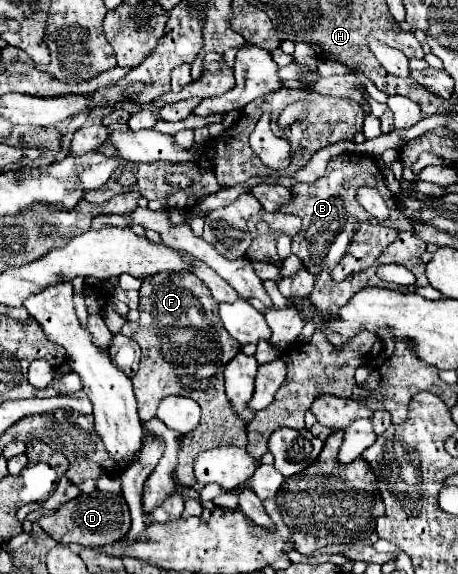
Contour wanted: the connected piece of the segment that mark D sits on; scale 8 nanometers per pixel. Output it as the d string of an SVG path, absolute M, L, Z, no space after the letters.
M95 490L91 494L79 494L67 504L59 506L53 514L41 516L37 524L59 544L81 544L89 548L103 548L119 542L131 528L127 502L121 494Z

